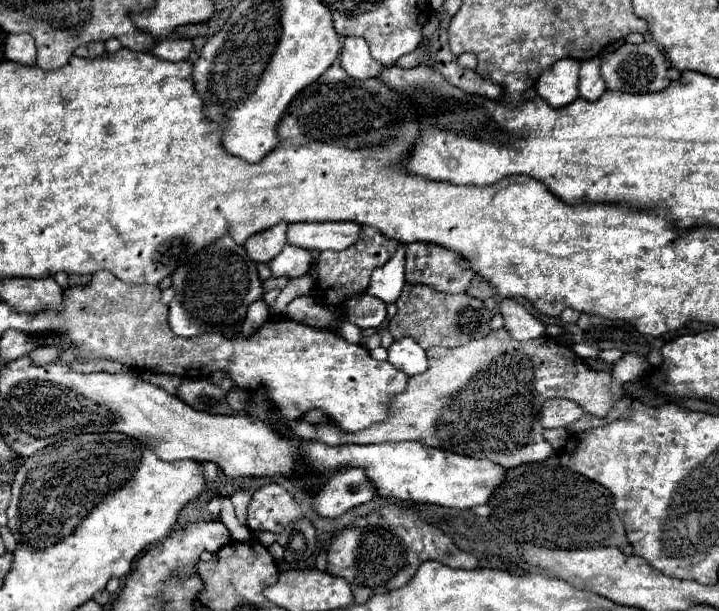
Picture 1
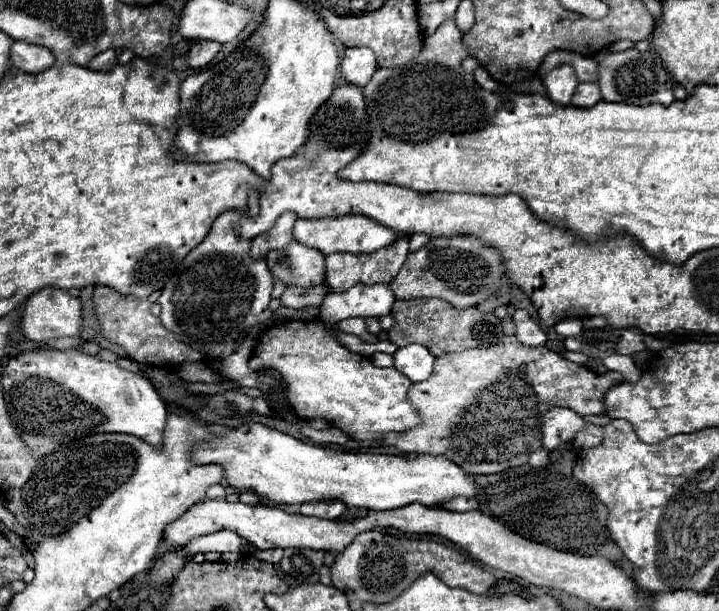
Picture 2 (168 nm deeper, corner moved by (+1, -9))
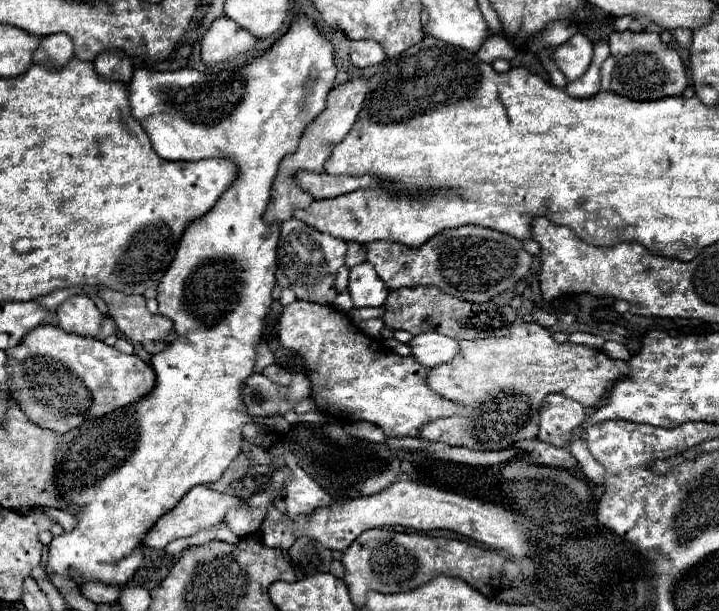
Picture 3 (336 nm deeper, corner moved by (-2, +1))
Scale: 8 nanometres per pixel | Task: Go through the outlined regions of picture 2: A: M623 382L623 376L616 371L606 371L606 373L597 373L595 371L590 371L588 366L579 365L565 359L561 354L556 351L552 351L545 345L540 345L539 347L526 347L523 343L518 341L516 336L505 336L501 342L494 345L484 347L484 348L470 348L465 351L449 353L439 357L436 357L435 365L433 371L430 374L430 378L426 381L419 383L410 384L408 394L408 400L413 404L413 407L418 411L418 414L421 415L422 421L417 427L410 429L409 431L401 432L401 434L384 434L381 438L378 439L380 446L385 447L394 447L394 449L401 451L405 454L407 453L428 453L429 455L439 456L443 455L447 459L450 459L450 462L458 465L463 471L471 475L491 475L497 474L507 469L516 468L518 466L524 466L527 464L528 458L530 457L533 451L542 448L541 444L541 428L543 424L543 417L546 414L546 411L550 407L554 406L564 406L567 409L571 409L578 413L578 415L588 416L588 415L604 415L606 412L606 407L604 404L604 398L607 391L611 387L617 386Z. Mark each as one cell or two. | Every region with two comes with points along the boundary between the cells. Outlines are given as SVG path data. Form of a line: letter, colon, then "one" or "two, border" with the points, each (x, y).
A: one

